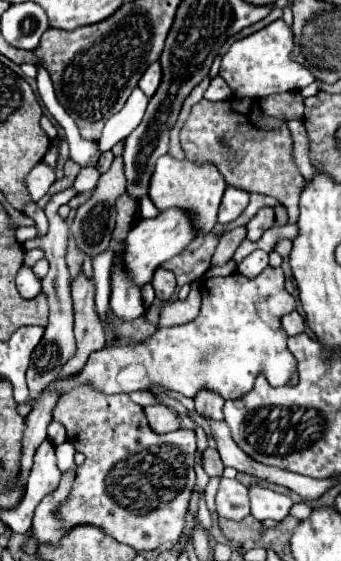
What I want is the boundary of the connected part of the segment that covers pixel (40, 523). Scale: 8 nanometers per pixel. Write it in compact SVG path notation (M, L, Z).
M72 469L64 471L60 487L54 493L50 493L48 497L44 497L42 503L38 505L36 515L34 515L32 531L34 531L34 535L40 543L56 543L56 541L62 539L62 527L60 527L58 517L54 515L54 507L60 505L66 499L66 495L72 489L74 477L76 477L76 473Z

